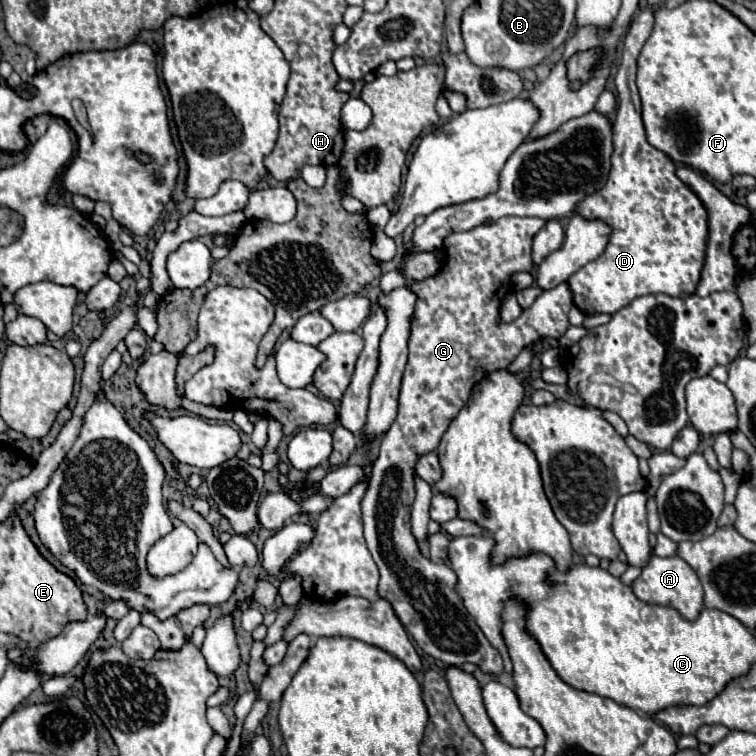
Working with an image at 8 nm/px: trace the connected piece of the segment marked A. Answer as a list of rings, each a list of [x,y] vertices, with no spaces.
[[[652,556],[648,560],[648,564],[642,568],[640,576],[632,582],[632,592],[636,594],[638,600],[648,602],[648,604],[660,604],[660,606],[672,606],[676,608],[684,618],[694,620],[698,616],[698,612],[704,608],[702,600],[704,600],[704,592],[702,592],[702,584],[696,576],[696,572],[678,556],[670,556],[670,558],[662,558],[662,556]]]

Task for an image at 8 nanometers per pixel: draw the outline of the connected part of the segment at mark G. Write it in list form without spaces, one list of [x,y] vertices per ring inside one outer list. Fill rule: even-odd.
[[[506,216],[500,218],[494,224],[478,226],[468,232],[454,232],[444,242],[448,242],[448,254],[446,262],[440,266],[436,276],[430,276],[420,282],[410,282],[397,270],[385,273],[380,278],[379,286],[383,293],[387,293],[395,287],[410,288],[416,294],[416,306],[410,320],[410,338],[408,338],[408,364],[404,370],[404,380],[400,388],[400,404],[398,404],[398,416],[386,436],[382,436],[380,456],[372,466],[372,474],[368,480],[368,488],[362,498],[362,522],[364,522],[364,538],[368,544],[368,550],[380,570],[378,580],[378,596],[388,600],[398,616],[398,620],[406,626],[406,630],[414,636],[418,646],[430,654],[432,658],[450,664],[460,666],[464,662],[478,664],[480,670],[502,674],[502,656],[500,652],[488,642],[476,620],[466,610],[460,594],[456,592],[458,576],[456,572],[446,566],[432,562],[430,558],[422,556],[416,538],[412,536],[410,526],[410,508],[414,500],[414,460],[422,456],[422,452],[432,452],[438,448],[438,440],[446,432],[450,420],[458,414],[458,410],[466,404],[470,398],[472,386],[482,380],[486,374],[494,370],[506,368],[524,346],[530,342],[536,342],[540,338],[562,338],[562,334],[568,330],[568,312],[570,312],[570,288],[566,284],[560,284],[558,288],[544,292],[536,298],[530,310],[526,310],[522,316],[518,316],[510,324],[498,324],[498,310],[502,304],[502,298],[510,292],[510,276],[514,272],[532,270],[534,262],[530,256],[530,246],[534,234],[544,226],[544,220],[540,218],[520,218],[520,216]]]

